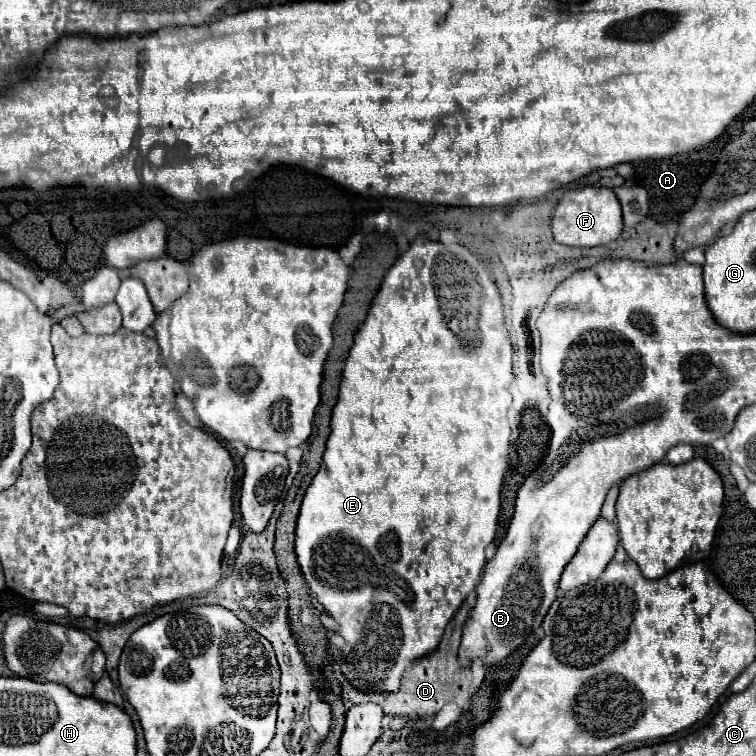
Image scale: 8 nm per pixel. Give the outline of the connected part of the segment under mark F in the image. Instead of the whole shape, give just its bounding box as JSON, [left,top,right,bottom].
[552,187,622,247]

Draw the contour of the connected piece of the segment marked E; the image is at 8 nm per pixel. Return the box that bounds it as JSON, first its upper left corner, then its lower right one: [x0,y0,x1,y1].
[294,235,518,693]

